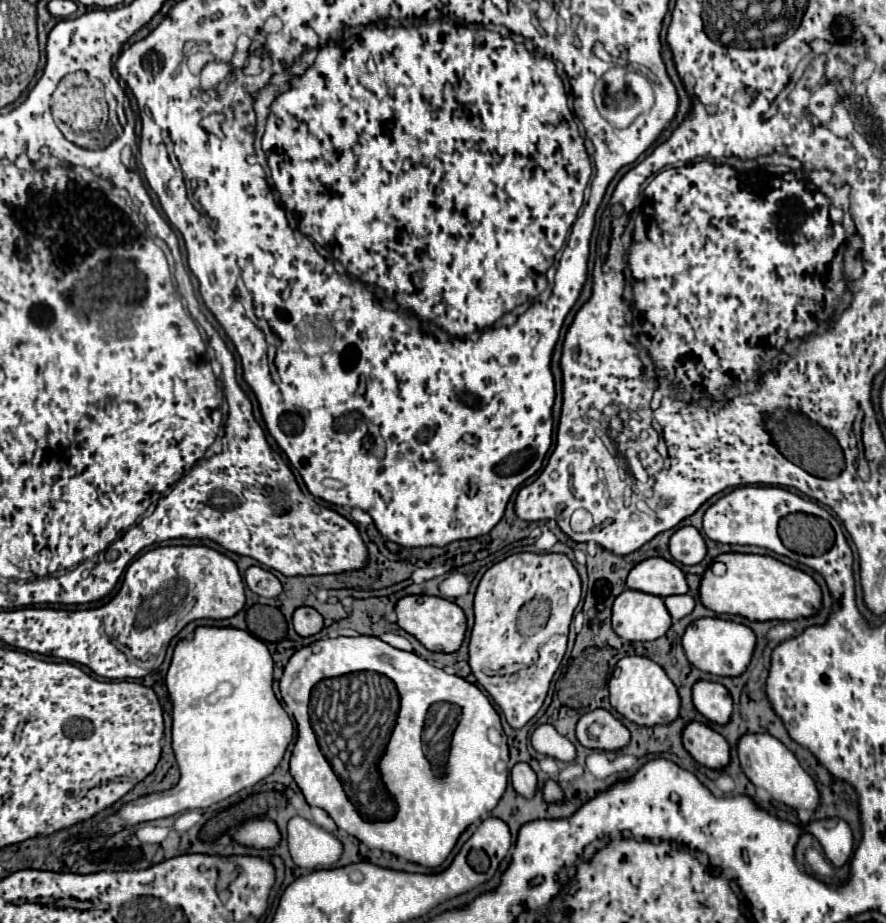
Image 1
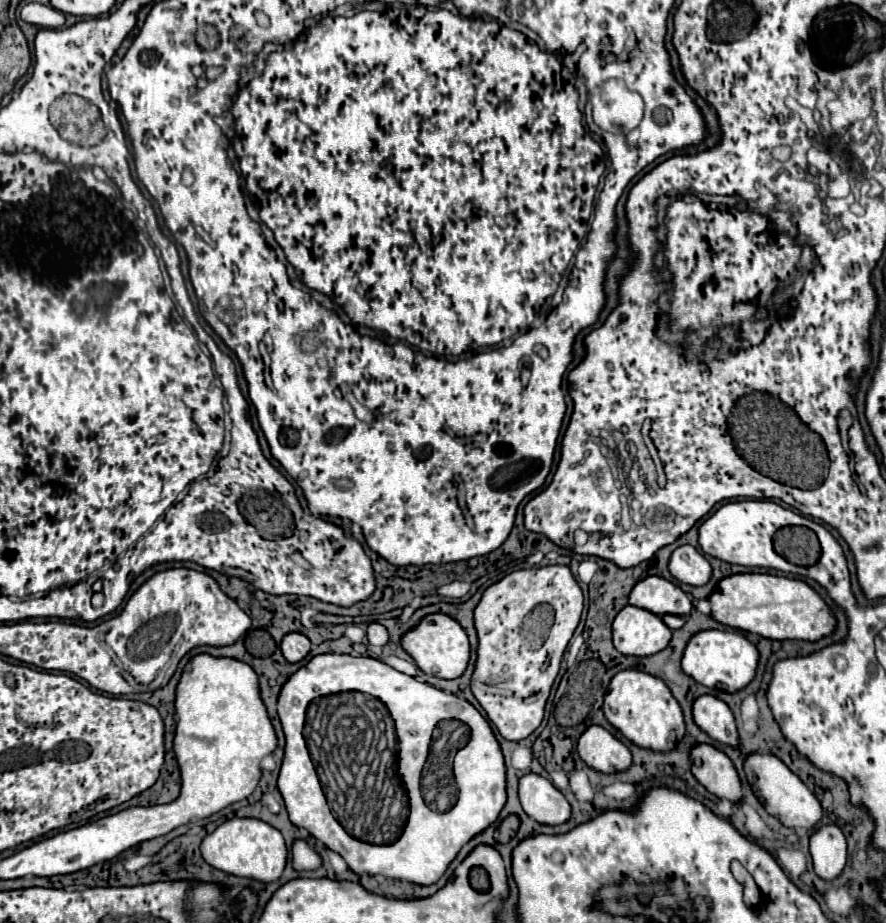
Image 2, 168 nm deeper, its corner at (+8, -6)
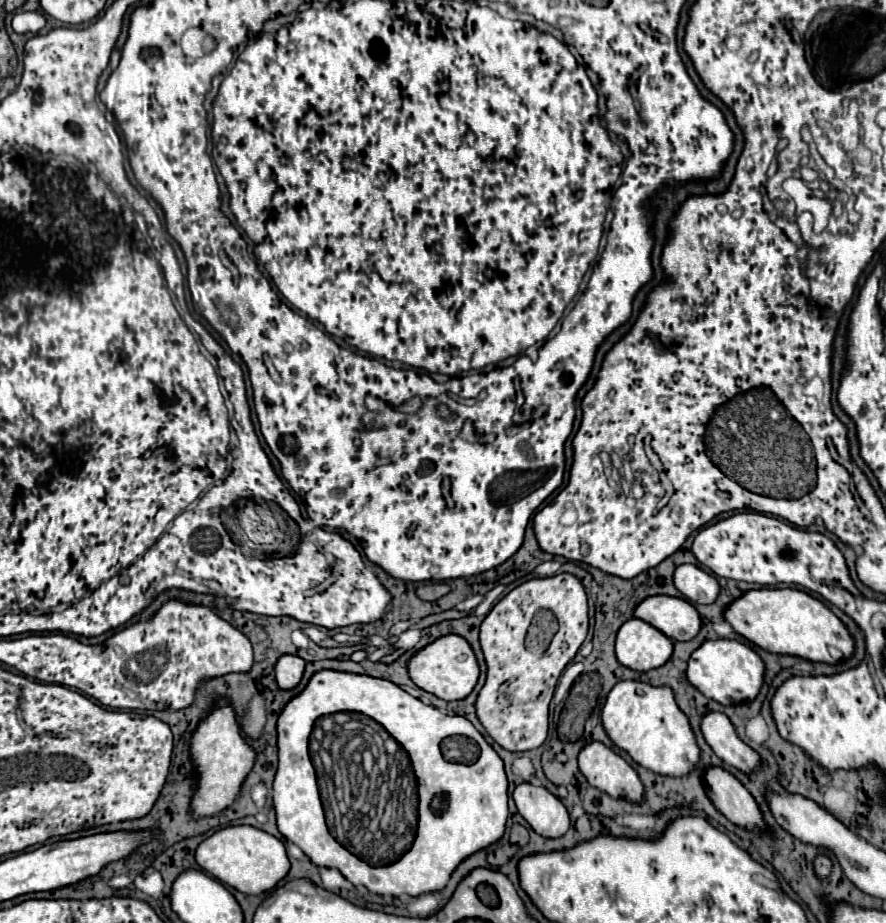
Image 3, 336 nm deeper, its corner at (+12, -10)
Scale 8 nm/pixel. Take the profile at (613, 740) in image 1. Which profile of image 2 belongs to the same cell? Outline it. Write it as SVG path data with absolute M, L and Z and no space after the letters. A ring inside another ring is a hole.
M590 724L578 738L578 754L590 768L604 774L626 770L632 764L630 750L598 724Z

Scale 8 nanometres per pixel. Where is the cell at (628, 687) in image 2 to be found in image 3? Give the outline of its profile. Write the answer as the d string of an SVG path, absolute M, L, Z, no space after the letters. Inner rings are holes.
M618 682L612 692L606 698L606 704L602 708L602 726L606 730L606 734L610 736L610 740L620 748L626 750L632 760L660 776L688 776L696 764L700 762L700 748L696 744L694 732L690 728L690 722L686 720L686 714L678 708L676 700L674 700L674 692L666 686L656 688L644 682Z

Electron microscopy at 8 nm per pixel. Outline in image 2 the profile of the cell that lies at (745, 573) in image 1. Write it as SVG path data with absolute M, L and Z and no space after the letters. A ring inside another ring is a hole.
M732 574L718 582L718 588L708 596L712 618L724 626L740 628L770 640L820 640L828 636L836 618L826 602L802 580L776 576L776 574Z

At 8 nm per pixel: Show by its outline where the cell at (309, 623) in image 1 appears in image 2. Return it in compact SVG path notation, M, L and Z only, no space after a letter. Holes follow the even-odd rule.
M288 632L282 642L280 642L280 648L282 648L282 654L288 662L298 662L302 660L308 652L310 652L310 640L308 636L304 636L302 632Z

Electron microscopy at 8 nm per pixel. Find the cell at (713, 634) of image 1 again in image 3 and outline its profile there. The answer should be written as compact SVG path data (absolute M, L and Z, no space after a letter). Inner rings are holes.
M708 640L690 656L686 676L690 684L694 684L694 688L698 688L706 698L716 700L722 706L732 706L756 700L764 682L764 662L752 648L742 642Z

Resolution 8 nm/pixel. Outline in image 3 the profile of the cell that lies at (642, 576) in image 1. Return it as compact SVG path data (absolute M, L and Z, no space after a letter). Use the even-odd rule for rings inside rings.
M650 596L636 608L634 616L652 624L674 642L692 640L702 628L698 610L684 598Z

